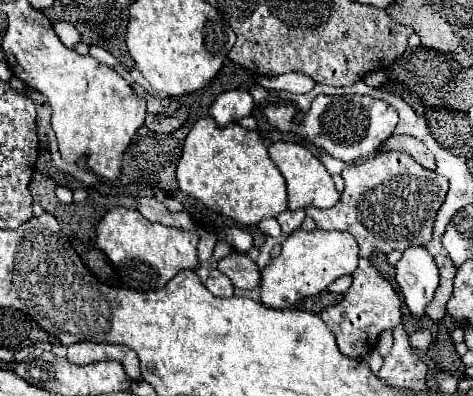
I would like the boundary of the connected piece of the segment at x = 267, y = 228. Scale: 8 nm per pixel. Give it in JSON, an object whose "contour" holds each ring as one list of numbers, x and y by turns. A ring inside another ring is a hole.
{"contour":[[272,217,272,219,264,219,264,221,260,221,258,227,260,227,260,231,262,231,264,235,270,235,270,237,282,237,282,231,280,231,278,221,276,221,274,217]]}

